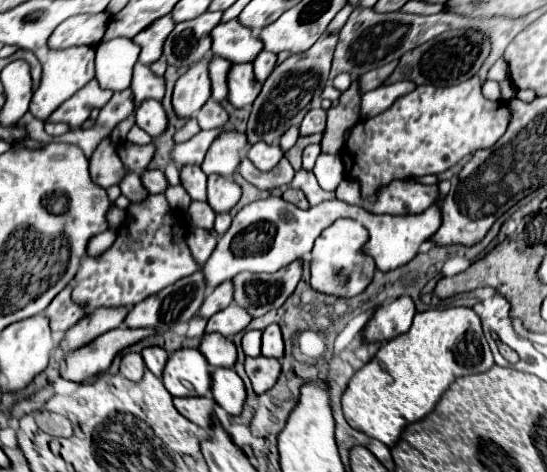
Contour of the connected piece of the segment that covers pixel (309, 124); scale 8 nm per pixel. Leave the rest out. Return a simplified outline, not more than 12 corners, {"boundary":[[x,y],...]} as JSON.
{"boundary":[[314,108],[300,124],[300,136],[326,128],[326,110]]}

